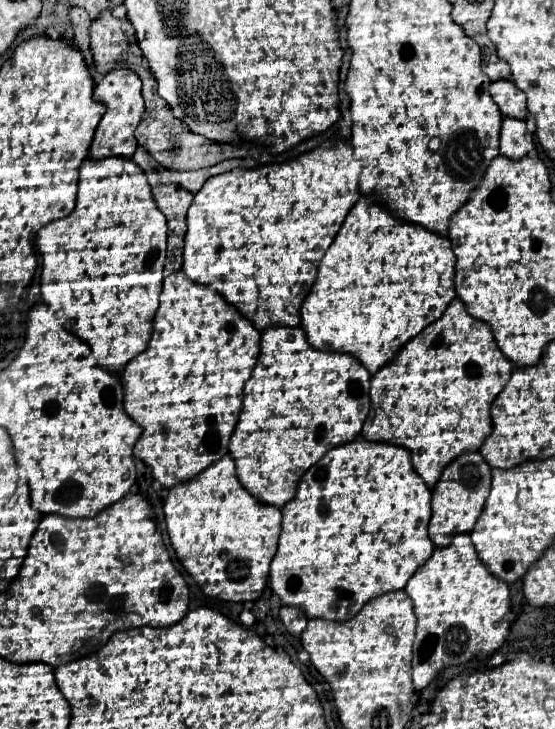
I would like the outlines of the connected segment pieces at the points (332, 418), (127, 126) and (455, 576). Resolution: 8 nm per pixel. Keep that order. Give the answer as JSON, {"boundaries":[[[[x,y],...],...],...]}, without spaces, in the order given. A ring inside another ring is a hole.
{"boundaries":[[[[269,328],[267,332],[263,332],[263,334],[261,334],[261,354],[259,354],[257,366],[255,366],[251,378],[249,378],[247,384],[245,384],[243,410],[241,410],[237,428],[235,428],[233,436],[231,436],[231,444],[229,444],[229,454],[231,454],[231,458],[235,460],[235,472],[237,472],[239,482],[243,484],[243,488],[247,488],[247,492],[251,492],[251,496],[257,498],[259,502],[269,504],[269,506],[275,506],[275,508],[283,508],[287,502],[291,502],[291,500],[295,498],[297,484],[299,484],[301,476],[303,476],[315,462],[319,462],[325,452],[329,452],[329,450],[335,448],[335,446],[347,444],[347,442],[355,440],[355,438],[361,434],[363,422],[365,422],[365,418],[367,418],[367,414],[369,414],[369,410],[371,410],[369,380],[371,380],[371,374],[369,374],[353,356],[349,356],[349,354],[335,354],[335,352],[319,352],[319,350],[311,348],[311,344],[307,342],[305,332],[303,332],[301,328]]],[[[111,70],[103,76],[103,80],[95,86],[93,92],[95,100],[105,104],[105,114],[95,130],[95,138],[89,150],[89,158],[91,160],[103,160],[109,156],[123,156],[123,158],[131,158],[135,148],[137,148],[137,140],[133,136],[145,108],[143,108],[143,96],[141,96],[141,80],[139,76],[135,76],[131,70]]],[[[467,534],[453,536],[451,546],[447,548],[435,548],[427,564],[407,582],[405,592],[413,600],[417,616],[417,636],[413,642],[413,684],[417,692],[427,688],[441,670],[467,664],[471,658],[487,658],[507,640],[509,624],[499,622],[509,612],[509,586],[501,580],[495,580],[495,576],[487,572],[485,564],[481,564],[481,560],[477,558]]]]}

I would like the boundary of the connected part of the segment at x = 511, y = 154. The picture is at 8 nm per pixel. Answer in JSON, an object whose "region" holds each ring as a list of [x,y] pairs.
{"region":[[[503,118],[501,128],[501,156],[509,160],[521,160],[535,150],[535,138],[529,134],[523,120],[507,120]]]}

